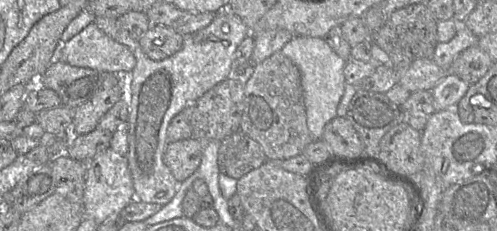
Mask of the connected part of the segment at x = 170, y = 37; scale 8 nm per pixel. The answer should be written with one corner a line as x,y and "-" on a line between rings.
152,25
139,39
143,52
153,61
162,61
175,53
183,46
184,36
173,28

